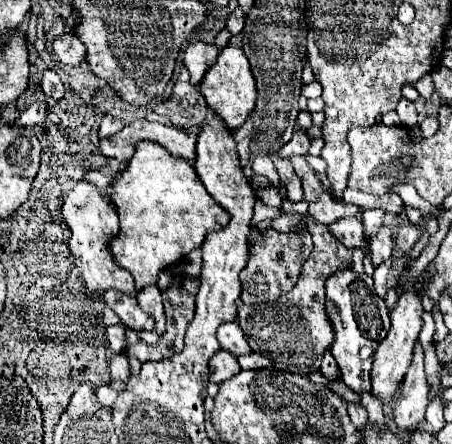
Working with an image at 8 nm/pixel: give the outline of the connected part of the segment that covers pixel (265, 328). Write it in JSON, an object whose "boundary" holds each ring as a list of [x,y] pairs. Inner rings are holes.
{"boundary":[[[307,220],[307,230],[313,238],[313,252],[301,268],[299,282],[291,292],[283,294],[277,302],[269,304],[241,304],[237,310],[237,322],[255,354],[261,354],[273,362],[277,370],[287,370],[299,376],[317,372],[325,348],[333,342],[333,328],[325,314],[325,278],[337,270],[345,270],[351,264],[351,250],[335,240],[325,224]]]}

